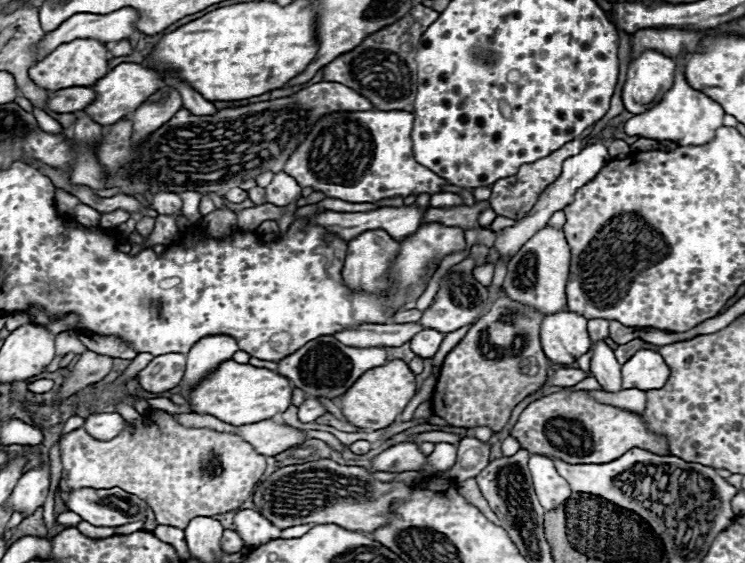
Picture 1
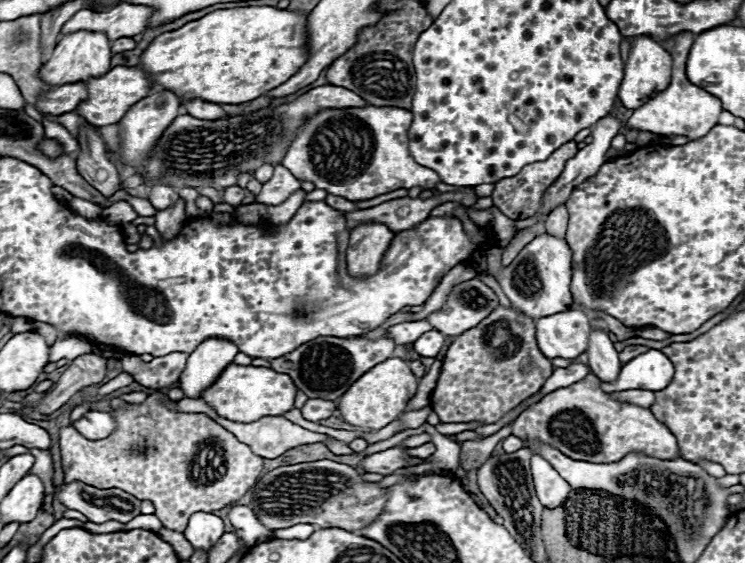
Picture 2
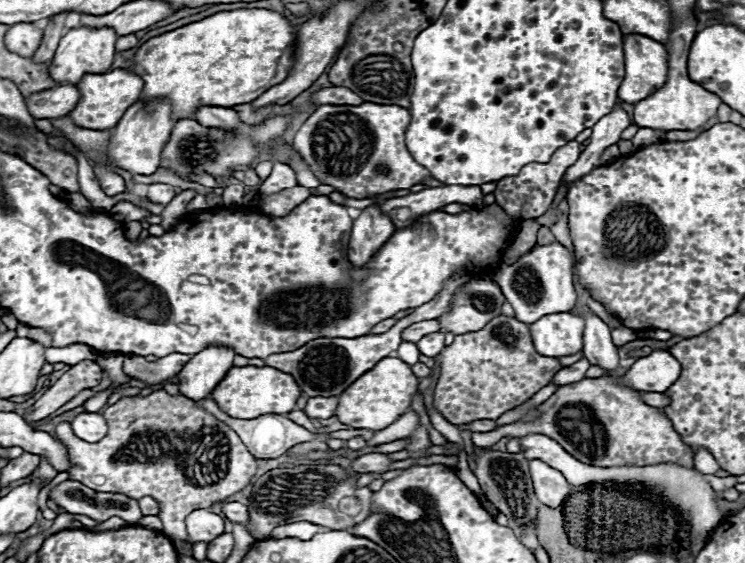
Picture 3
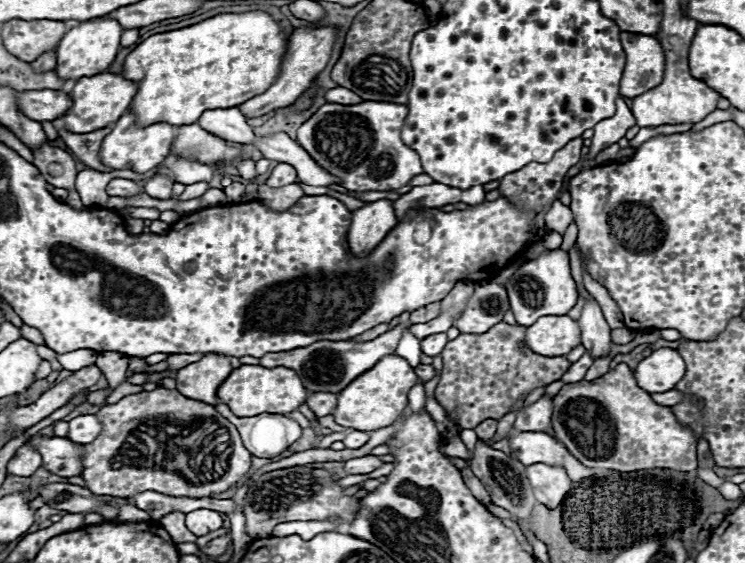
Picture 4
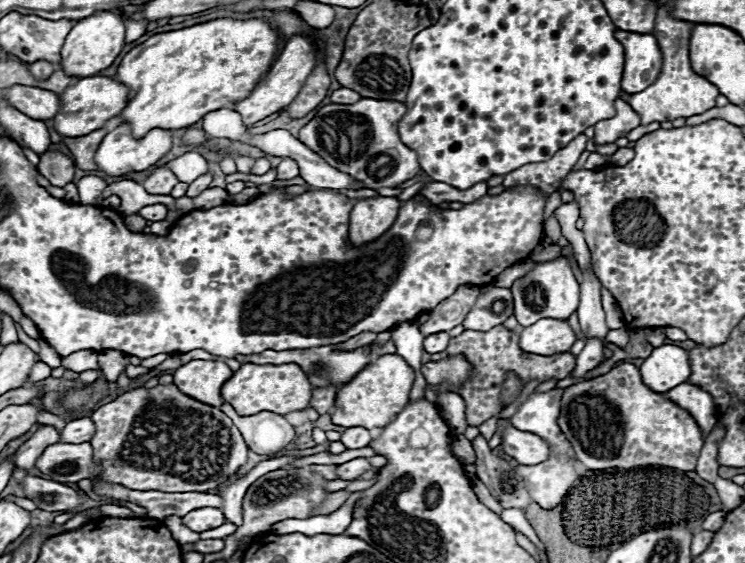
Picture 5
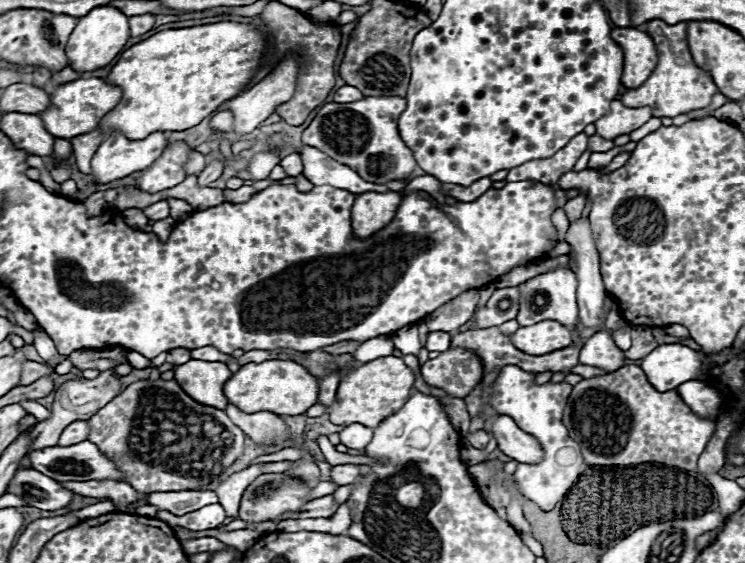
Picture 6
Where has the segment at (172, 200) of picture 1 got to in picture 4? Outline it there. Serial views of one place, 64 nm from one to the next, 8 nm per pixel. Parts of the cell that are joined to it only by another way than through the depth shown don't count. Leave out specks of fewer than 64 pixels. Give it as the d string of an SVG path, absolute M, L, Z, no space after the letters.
M154 176L144 184L144 192L152 198L168 200L172 196L172 186L174 186L174 180L170 180L168 176Z

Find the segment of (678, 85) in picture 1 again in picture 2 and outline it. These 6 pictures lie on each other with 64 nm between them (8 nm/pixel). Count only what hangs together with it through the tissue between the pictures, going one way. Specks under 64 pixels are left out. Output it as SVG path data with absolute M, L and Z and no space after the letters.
M678 32L674 40L668 44L668 52L672 54L672 80L666 90L652 96L646 104L634 110L632 118L626 122L626 130L646 130L652 134L668 136L668 134L682 134L690 136L690 140L698 140L710 132L712 126L718 124L718 114L722 112L722 104L716 96L708 94L706 90L694 86L686 78L686 58L692 48L694 34L692 32Z

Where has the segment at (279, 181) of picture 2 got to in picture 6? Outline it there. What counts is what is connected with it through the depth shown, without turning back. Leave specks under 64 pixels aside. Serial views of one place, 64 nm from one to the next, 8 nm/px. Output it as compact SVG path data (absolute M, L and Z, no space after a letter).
M288 154L286 158L282 158L282 162L280 162L280 166L288 172L288 176L300 176L302 174L302 168L304 168L304 164L302 164L302 158L300 158L300 154Z

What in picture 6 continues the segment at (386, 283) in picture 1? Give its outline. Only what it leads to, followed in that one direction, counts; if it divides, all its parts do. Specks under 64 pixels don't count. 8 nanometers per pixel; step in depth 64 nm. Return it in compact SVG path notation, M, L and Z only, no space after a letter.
M360 192L356 194L354 206L352 206L352 228L354 234L358 238L366 238L378 230L382 230L382 226L386 226L386 222L390 222L390 218L394 218L398 202L402 200L400 192Z

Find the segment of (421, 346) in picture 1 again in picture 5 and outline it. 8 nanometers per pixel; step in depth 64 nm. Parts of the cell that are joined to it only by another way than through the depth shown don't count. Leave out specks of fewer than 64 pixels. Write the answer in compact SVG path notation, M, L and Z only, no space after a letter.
M430 334L430 336L424 338L424 350L430 352L430 354L444 352L446 346L448 346L448 340L450 340L448 334Z

